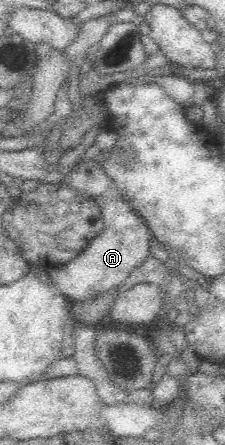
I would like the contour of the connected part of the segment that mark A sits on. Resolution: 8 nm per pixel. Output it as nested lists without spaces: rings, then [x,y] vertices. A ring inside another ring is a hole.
[[[101,157],[76,163],[68,169],[63,179],[58,180],[58,183],[92,197],[97,202],[104,219],[103,231],[92,238],[79,255],[63,265],[46,269],[45,276],[54,284],[58,292],[61,292],[70,302],[83,303],[89,298],[118,288],[129,274],[145,261],[145,257],[152,251],[155,243],[145,220],[131,209],[111,178],[103,171]]]

